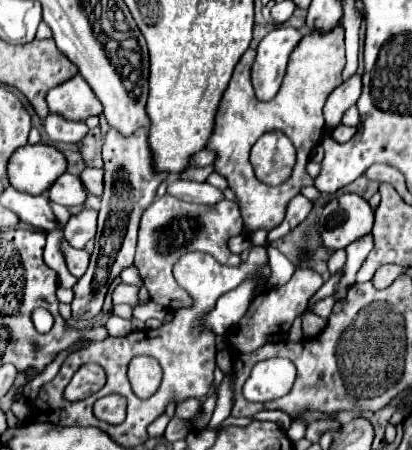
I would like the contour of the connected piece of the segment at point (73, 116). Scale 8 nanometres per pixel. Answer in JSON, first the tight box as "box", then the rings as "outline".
{"box":[46,76,102,120],"outline":[[[82,76],[52,88],[46,96],[50,112],[58,112],[68,120],[86,120],[102,114],[102,104]]]}

